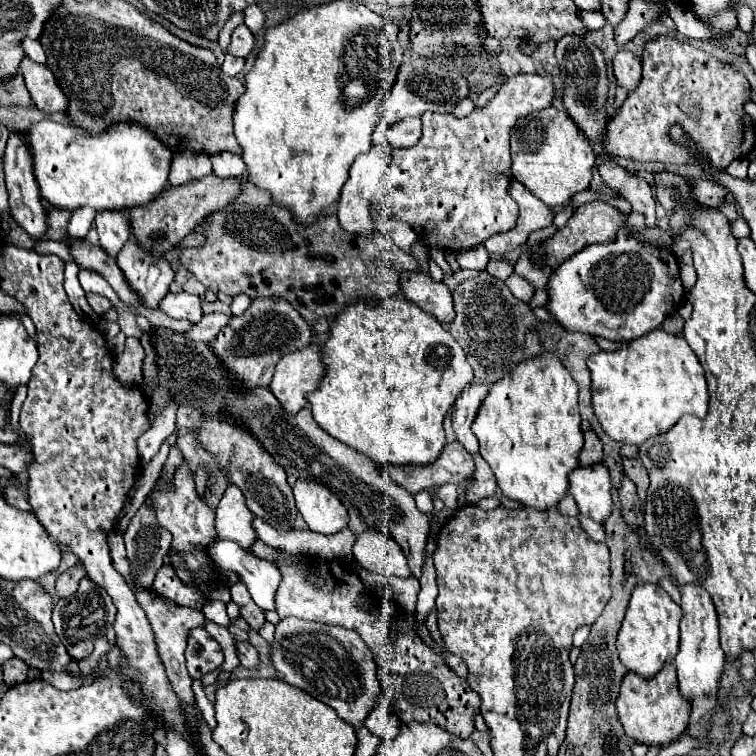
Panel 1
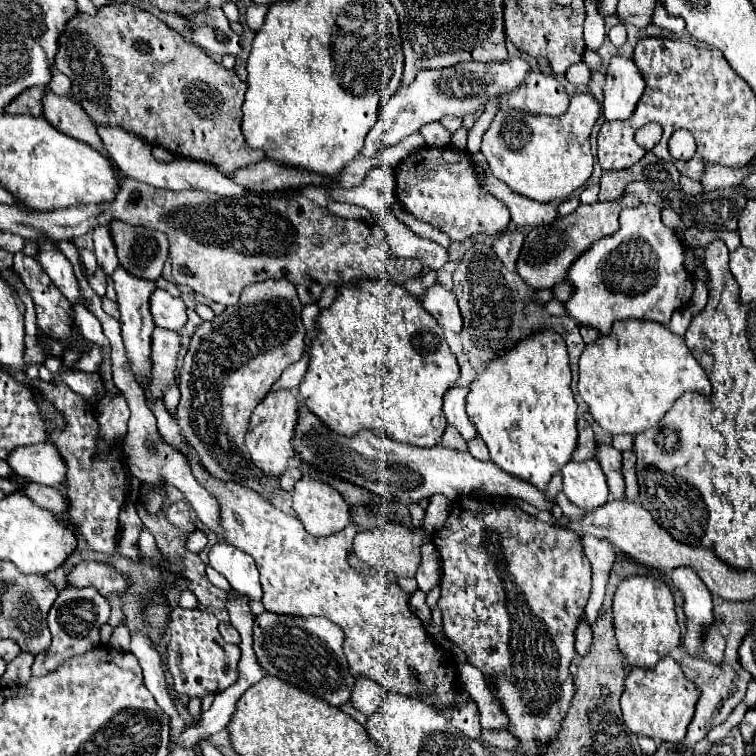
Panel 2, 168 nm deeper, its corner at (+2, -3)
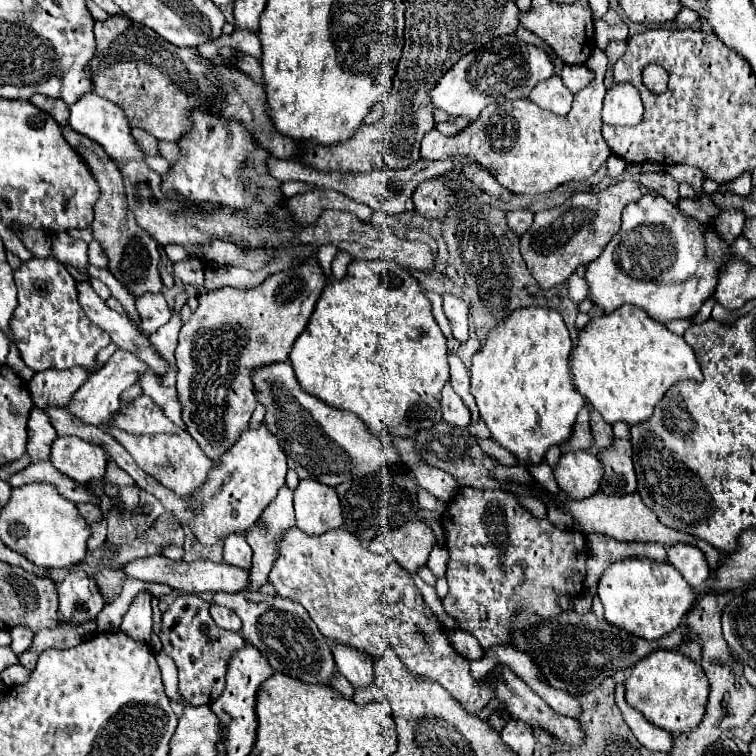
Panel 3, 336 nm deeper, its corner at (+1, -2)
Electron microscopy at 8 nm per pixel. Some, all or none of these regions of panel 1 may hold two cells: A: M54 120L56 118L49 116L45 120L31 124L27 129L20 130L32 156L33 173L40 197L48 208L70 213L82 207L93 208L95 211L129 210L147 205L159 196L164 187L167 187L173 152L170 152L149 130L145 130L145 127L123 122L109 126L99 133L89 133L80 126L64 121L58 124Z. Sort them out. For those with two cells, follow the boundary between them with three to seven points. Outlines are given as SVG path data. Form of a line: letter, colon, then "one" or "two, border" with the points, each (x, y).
A: one

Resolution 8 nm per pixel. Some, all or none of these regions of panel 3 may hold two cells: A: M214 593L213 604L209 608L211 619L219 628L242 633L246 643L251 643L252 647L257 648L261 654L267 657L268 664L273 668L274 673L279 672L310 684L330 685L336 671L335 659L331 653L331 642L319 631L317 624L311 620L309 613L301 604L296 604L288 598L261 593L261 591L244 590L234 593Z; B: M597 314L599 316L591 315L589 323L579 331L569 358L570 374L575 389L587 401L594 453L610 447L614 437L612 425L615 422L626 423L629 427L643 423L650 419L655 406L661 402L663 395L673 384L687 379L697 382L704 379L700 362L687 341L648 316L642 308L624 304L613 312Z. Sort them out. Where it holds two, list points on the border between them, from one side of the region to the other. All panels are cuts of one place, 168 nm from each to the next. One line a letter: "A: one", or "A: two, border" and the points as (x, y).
A: two, border (213, 603), (229, 607), (234, 612), (241, 623), (240, 631)
B: two, border (587, 404), (599, 413), (611, 425)

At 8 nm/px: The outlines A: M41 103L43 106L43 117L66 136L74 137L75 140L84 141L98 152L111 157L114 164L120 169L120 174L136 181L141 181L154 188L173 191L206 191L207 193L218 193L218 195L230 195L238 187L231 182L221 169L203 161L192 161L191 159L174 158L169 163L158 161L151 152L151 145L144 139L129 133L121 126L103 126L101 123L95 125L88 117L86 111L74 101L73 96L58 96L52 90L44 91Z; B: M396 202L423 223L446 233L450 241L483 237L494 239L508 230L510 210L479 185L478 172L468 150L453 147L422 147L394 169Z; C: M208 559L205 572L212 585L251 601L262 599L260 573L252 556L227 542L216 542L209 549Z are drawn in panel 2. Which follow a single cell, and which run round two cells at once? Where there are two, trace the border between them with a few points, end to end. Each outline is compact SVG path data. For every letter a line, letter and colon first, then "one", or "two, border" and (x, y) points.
A: two, border (96, 125), (98, 137), (107, 153)
B: one
C: two, border (208, 564), (227, 580), (233, 591)

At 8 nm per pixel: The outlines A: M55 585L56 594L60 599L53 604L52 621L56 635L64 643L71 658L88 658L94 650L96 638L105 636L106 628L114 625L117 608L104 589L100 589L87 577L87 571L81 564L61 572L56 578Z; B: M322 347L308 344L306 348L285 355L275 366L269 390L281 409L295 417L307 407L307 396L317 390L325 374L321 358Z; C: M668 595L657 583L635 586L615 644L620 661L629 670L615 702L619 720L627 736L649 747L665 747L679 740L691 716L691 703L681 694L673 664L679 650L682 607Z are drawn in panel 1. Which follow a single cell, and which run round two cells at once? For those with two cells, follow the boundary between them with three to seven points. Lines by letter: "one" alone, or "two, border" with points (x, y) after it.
A: two, border (87, 577), (78, 584), (74, 593), (68, 597), (59, 598)
B: one
C: two, border (672, 663), (667, 662), (650, 677), (643, 677), (631, 670), (629, 671)

